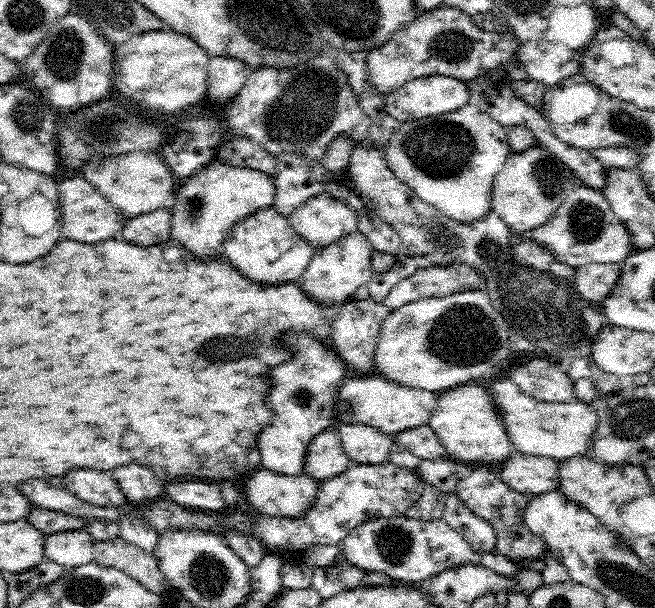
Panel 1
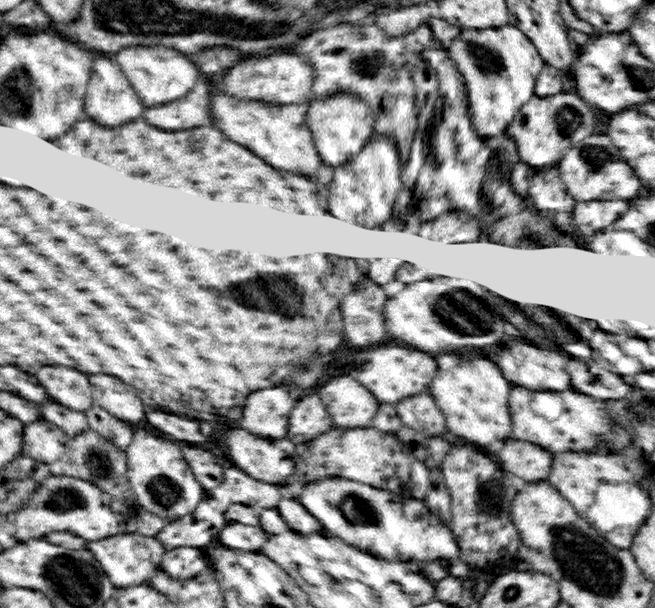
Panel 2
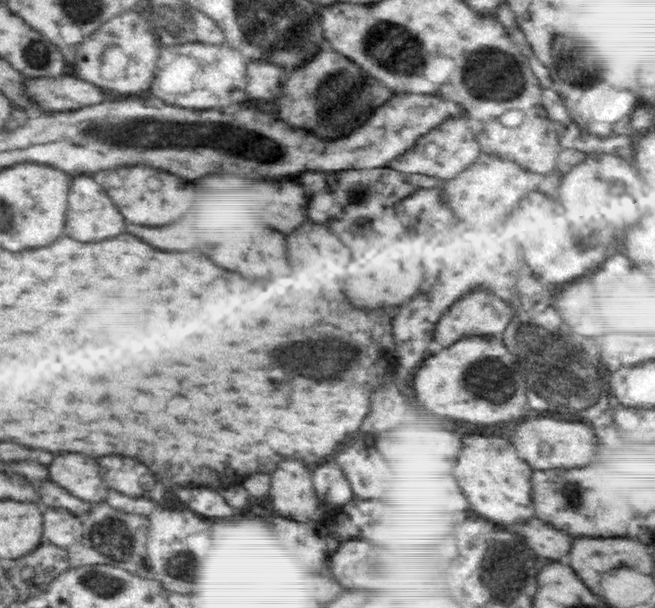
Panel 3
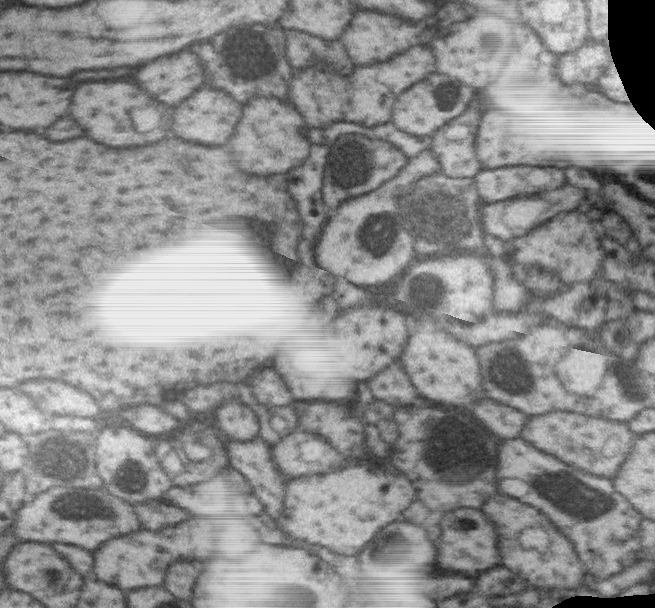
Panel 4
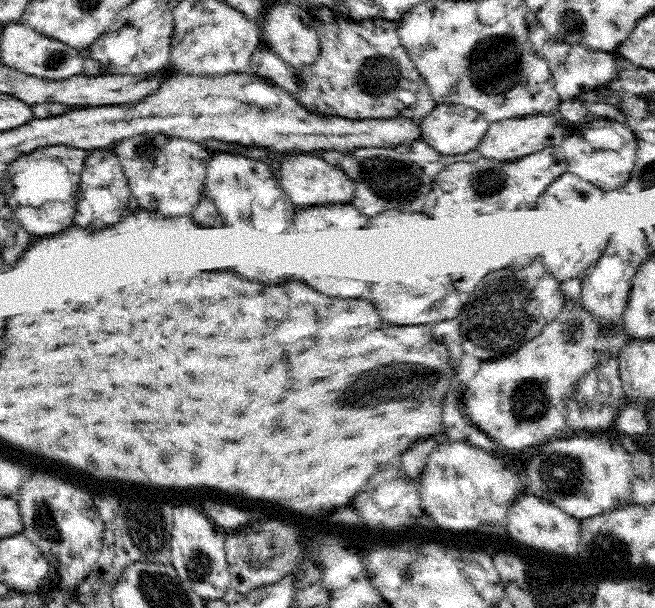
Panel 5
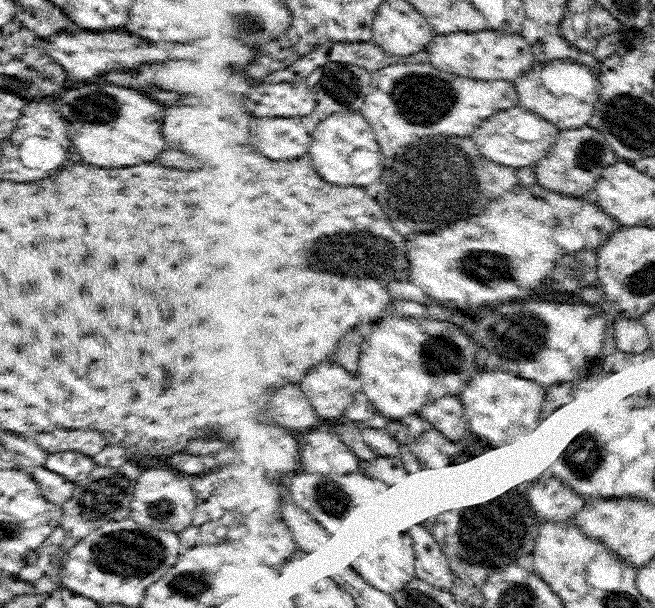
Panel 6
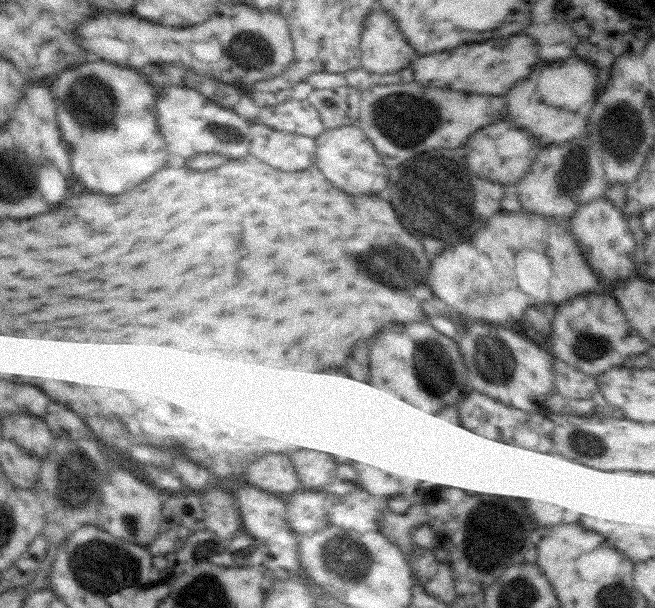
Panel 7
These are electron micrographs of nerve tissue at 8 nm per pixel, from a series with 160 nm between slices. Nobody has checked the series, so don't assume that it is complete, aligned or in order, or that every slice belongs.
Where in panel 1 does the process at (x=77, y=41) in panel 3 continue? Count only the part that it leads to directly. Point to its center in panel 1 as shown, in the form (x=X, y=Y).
(x=13, y=8)

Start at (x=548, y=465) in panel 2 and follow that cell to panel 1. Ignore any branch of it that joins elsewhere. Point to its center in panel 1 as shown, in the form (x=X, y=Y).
(x=533, y=475)

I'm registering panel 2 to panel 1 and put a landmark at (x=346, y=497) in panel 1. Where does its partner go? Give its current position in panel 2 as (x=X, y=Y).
(x=311, y=457)

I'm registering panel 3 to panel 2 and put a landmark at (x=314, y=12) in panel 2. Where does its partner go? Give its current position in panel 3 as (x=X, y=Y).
(x=297, y=150)

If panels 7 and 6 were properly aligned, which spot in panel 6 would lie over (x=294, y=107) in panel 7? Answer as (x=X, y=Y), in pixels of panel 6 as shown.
(x=300, y=85)

